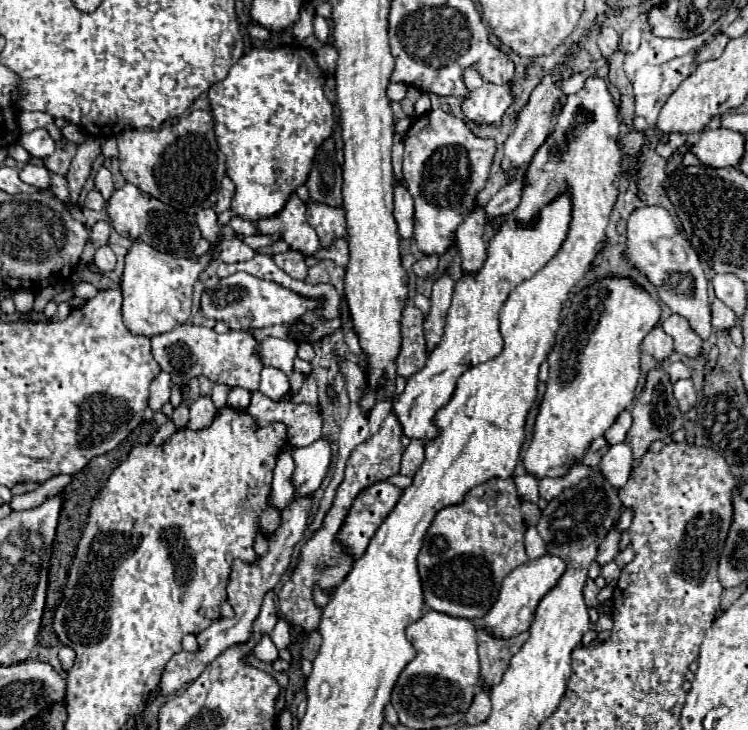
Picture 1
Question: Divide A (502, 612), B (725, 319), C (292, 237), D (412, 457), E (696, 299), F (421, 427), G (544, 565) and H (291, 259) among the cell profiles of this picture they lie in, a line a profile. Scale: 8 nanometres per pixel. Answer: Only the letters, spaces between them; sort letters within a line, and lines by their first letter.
A G
B
C
D
E
F
H

